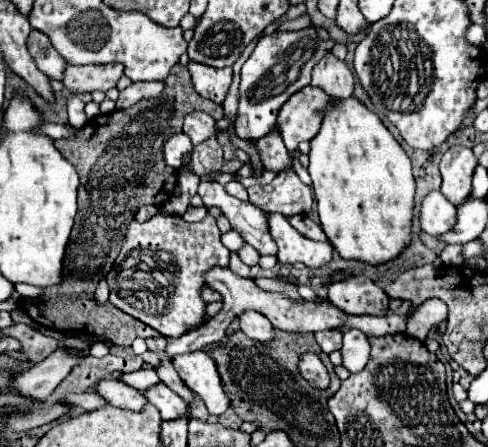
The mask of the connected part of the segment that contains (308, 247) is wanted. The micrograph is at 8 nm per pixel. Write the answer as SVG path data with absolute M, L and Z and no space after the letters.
M268 213L270 235L278 245L280 263L304 263L306 267L322 267L332 259L328 241L314 241L300 235L284 215Z

